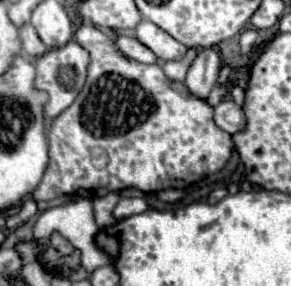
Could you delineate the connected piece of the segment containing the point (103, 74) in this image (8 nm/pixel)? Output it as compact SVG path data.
M83 23L77 27L75 31L75 37L73 37L75 43L79 43L83 49L89 51L89 67L87 67L87 81L81 89L81 93L77 95L77 99L73 101L73 105L69 109L65 109L57 119L53 119L51 123L51 129L49 129L49 163L47 163L47 169L45 169L45 175L41 179L41 183L37 185L37 189L31 193L37 201L51 201L55 199L57 195L77 195L77 197L87 197L87 199L93 199L93 197L103 197L103 195L109 195L109 193L121 193L125 189L139 189L143 193L157 193L157 191L163 191L163 189L185 189L193 183L197 183L199 179L203 179L205 175L211 175L211 173L217 173L225 167L225 163L229 161L231 157L231 149L233 149L233 141L231 141L231 135L223 129L217 127L215 119L213 119L213 107L193 95L185 83L181 81L173 81L165 75L165 71L161 69L161 65L153 63L153 65L143 65L143 63L137 63L133 59L127 59L117 43L105 35L99 27L91 25L91 23Z

